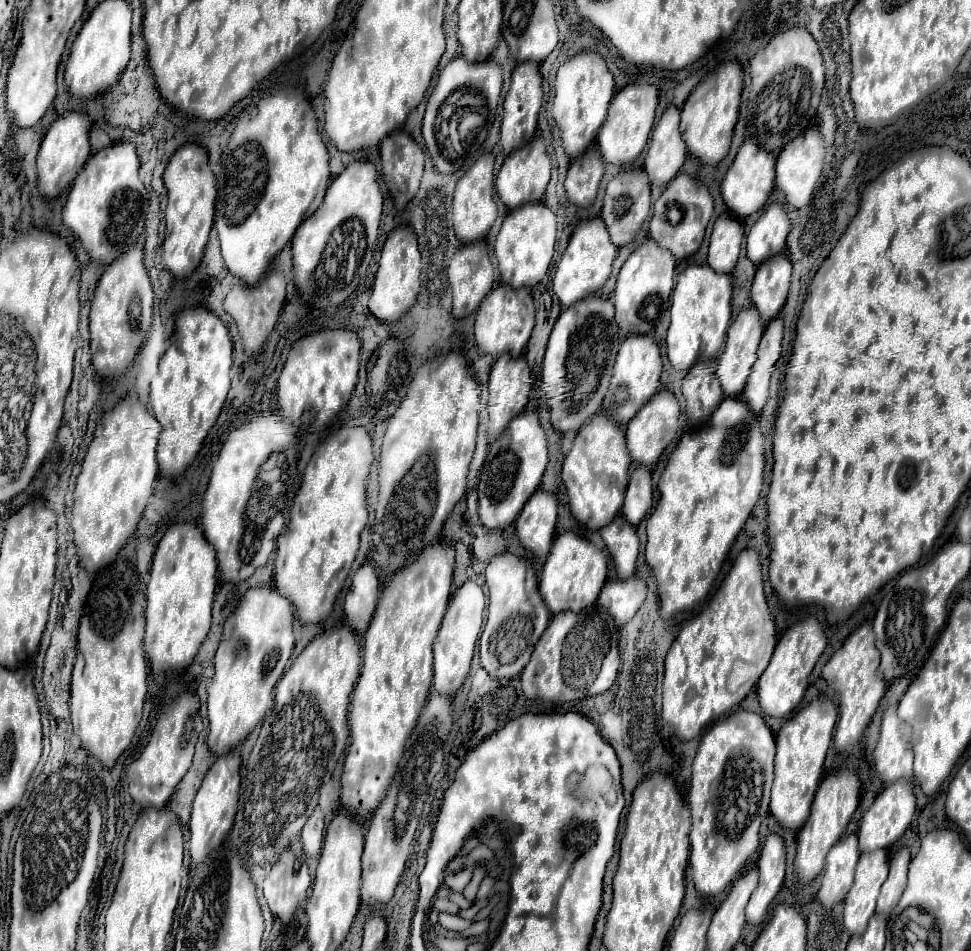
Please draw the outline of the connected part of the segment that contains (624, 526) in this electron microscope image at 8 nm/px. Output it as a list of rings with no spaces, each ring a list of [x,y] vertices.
[[[618,515],[612,523],[608,523],[608,527],[602,527],[600,535],[614,559],[618,579],[632,577],[640,551],[636,529],[622,515]]]

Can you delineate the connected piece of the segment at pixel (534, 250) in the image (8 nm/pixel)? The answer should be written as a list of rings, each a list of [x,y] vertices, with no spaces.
[[[528,203],[508,213],[494,243],[500,279],[514,287],[534,287],[546,275],[556,243],[556,215],[544,203]]]

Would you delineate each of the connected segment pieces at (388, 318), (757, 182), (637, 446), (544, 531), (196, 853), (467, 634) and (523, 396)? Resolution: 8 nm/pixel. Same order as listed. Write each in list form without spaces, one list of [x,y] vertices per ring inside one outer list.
[[[396,227],[384,243],[368,307],[376,319],[384,323],[394,323],[400,321],[410,311],[410,307],[416,303],[418,291],[420,291],[420,251],[416,235],[410,227]]]
[[[746,141],[740,147],[734,163],[730,165],[730,169],[726,171],[726,175],[722,179],[720,191],[722,191],[722,199],[728,205],[728,209],[732,209],[740,217],[748,217],[748,215],[760,211],[766,205],[768,195],[774,189],[774,163],[776,163],[776,159],[770,153],[760,149],[756,143]]]
[[[658,391],[640,409],[640,415],[636,415],[636,419],[632,419],[632,423],[628,423],[626,441],[628,441],[628,451],[630,451],[632,461],[638,465],[644,465],[644,467],[652,467],[660,459],[664,449],[670,445],[670,441],[676,437],[678,417],[680,417],[678,399],[670,391]]]
[[[544,489],[536,491],[532,499],[524,505],[520,519],[516,519],[516,537],[522,547],[532,551],[536,557],[548,557],[554,541],[554,525],[556,525],[556,507],[558,501],[552,493]]]
[[[232,751],[216,759],[216,763],[206,773],[202,787],[194,799],[194,809],[190,817],[190,857],[192,857],[194,869],[208,859],[210,851],[222,845],[224,837],[232,829],[236,803],[238,803],[238,791],[240,791],[240,757],[238,753]]]
[[[474,581],[464,583],[450,599],[442,627],[434,641],[434,685],[432,685],[432,691],[446,695],[446,697],[454,697],[454,693],[462,687],[462,683],[470,671],[470,661],[474,655],[480,627],[482,627],[484,603],[486,603],[484,591]]]
[[[502,355],[492,371],[490,371],[490,399],[488,399],[488,439],[496,441],[508,427],[508,423],[520,415],[530,399],[530,389],[532,389],[532,379],[530,379],[530,367],[526,365],[524,357],[512,359],[510,355]]]

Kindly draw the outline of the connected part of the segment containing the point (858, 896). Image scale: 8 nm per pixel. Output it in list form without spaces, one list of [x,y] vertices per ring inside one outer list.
[[[888,851],[862,853],[856,865],[856,879],[844,901],[844,927],[850,935],[866,931],[868,919],[874,915],[876,899],[888,877]]]

